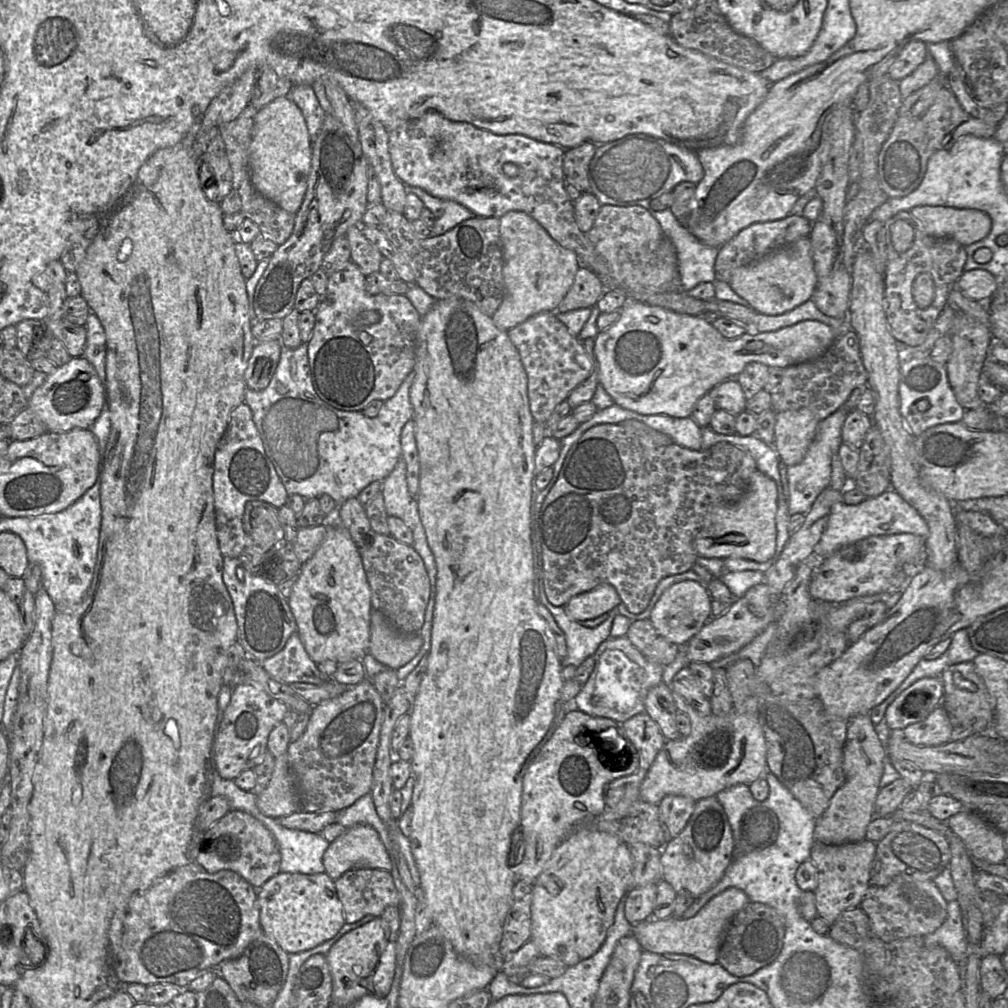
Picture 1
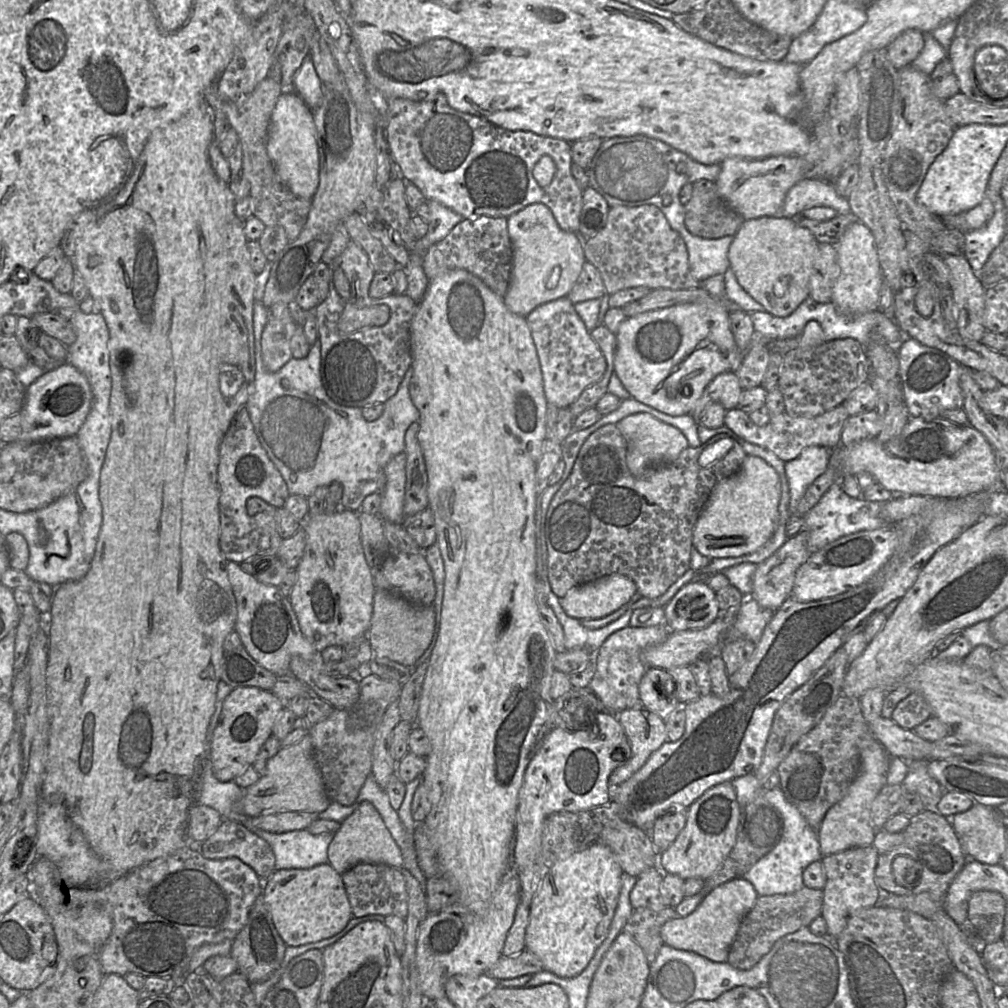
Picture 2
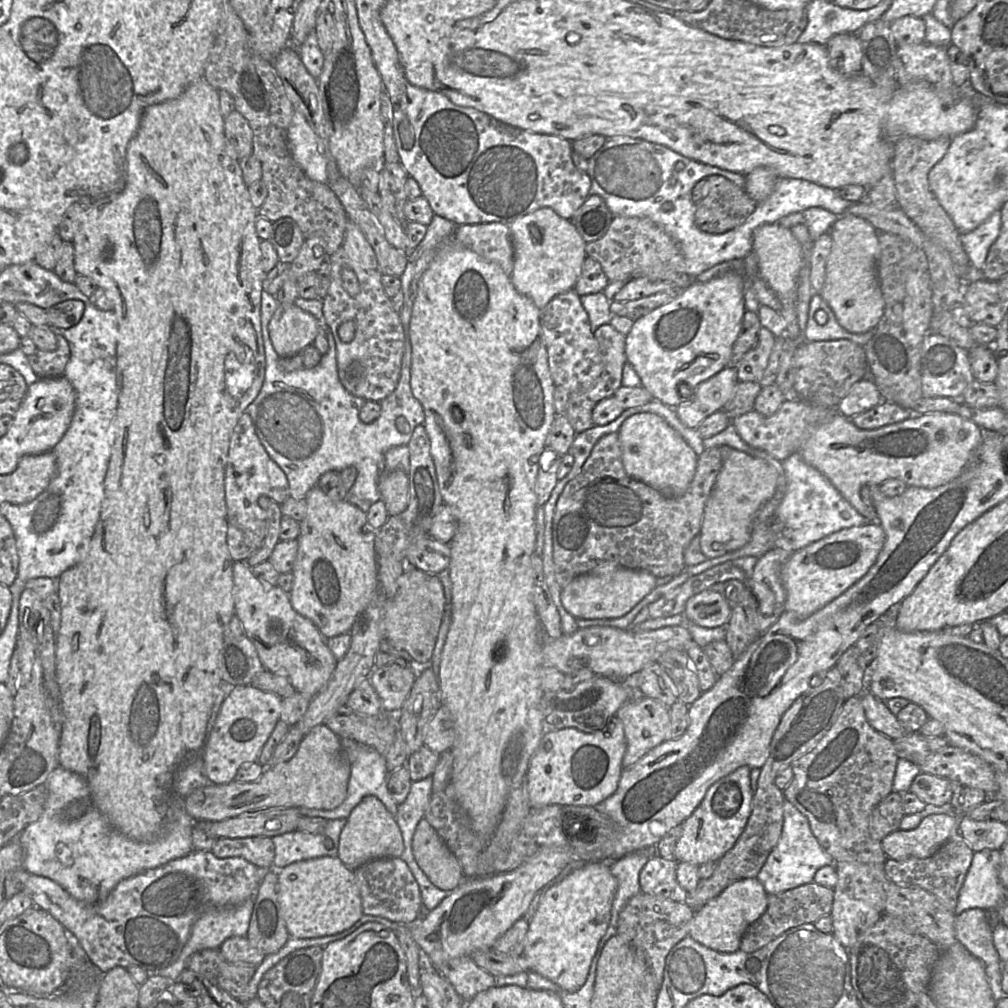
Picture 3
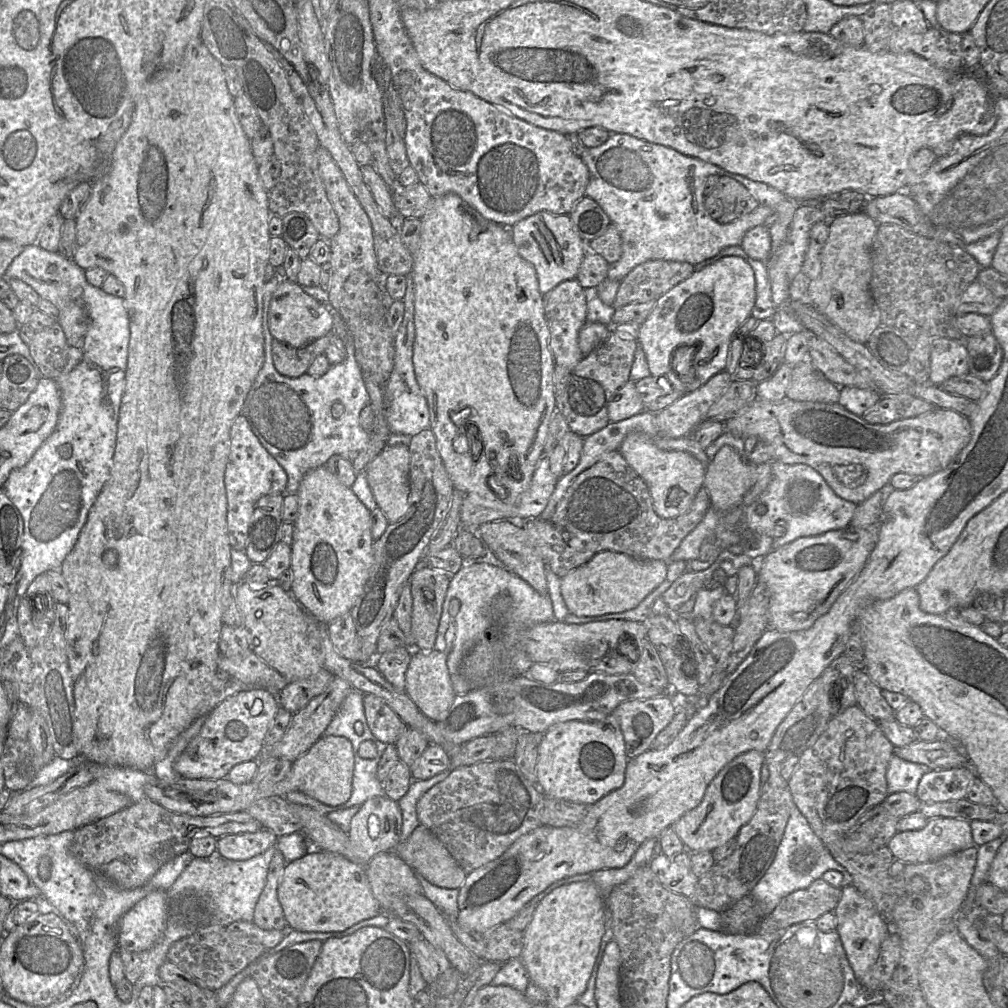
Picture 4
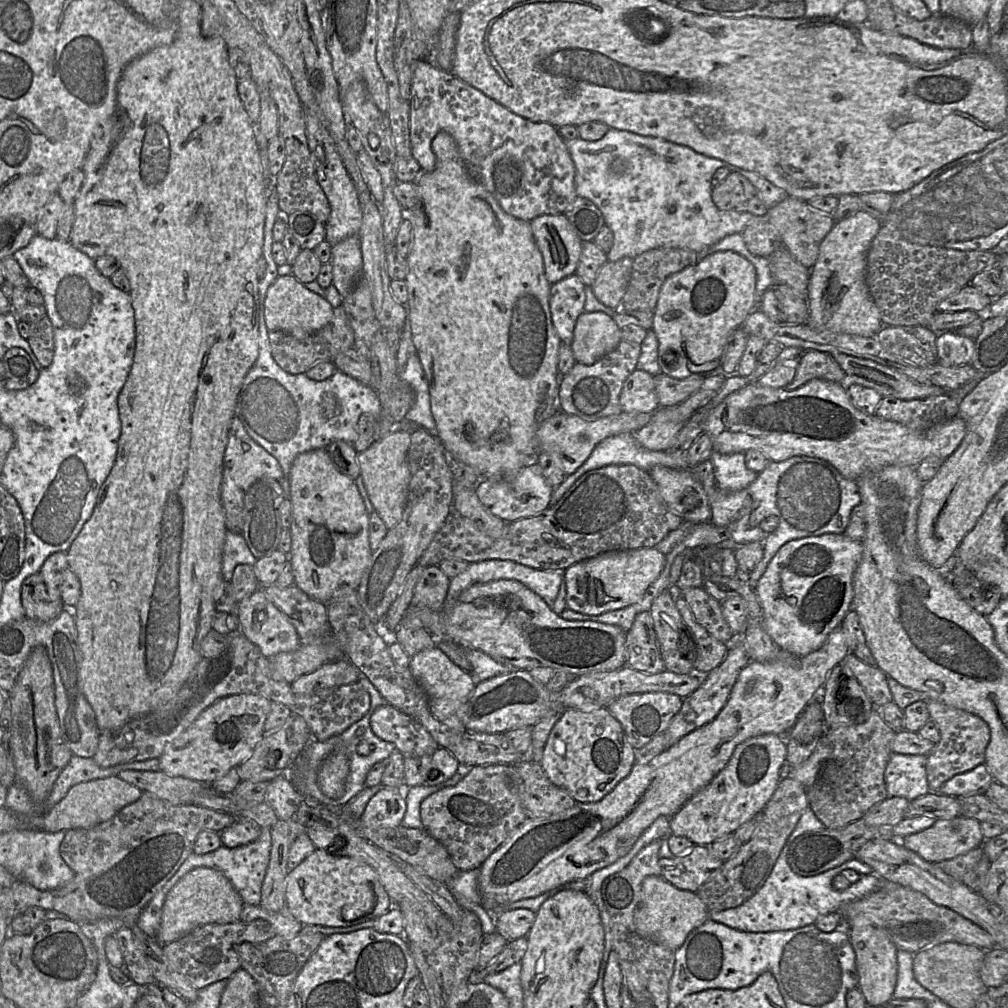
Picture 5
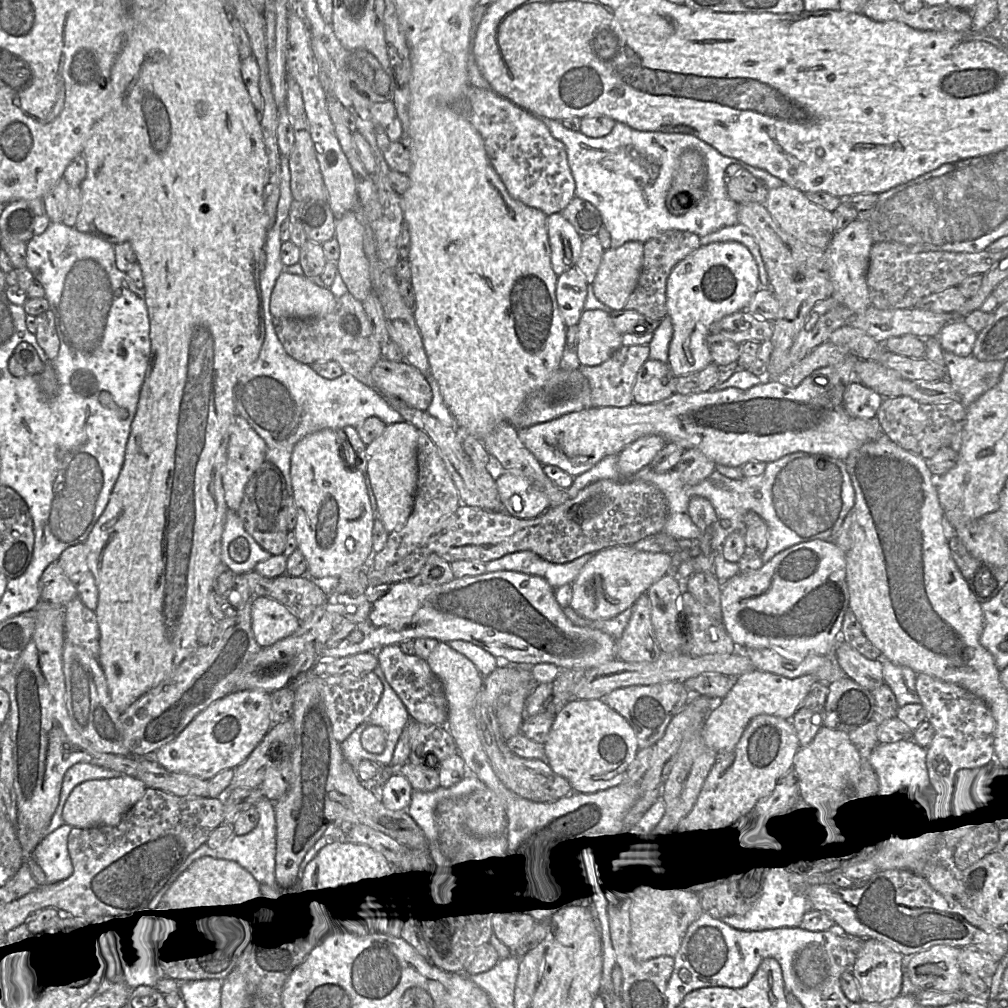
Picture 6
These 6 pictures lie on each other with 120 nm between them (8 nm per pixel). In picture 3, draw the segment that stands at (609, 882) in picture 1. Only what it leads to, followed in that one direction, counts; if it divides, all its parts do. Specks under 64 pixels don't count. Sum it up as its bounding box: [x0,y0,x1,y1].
[522,861,617,992]

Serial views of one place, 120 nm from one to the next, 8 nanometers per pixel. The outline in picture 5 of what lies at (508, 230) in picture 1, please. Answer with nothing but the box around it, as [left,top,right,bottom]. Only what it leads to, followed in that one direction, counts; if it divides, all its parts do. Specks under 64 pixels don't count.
[530,214,583,285]

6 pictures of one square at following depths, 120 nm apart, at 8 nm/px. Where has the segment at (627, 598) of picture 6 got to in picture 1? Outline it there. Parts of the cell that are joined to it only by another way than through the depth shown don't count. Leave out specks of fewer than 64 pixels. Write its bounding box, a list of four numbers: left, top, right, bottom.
[564,584,620,622]

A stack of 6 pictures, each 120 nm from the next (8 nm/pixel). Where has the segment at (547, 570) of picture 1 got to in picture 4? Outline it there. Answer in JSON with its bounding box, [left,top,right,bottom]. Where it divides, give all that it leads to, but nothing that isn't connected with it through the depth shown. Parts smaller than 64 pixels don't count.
[523,451,710,578]

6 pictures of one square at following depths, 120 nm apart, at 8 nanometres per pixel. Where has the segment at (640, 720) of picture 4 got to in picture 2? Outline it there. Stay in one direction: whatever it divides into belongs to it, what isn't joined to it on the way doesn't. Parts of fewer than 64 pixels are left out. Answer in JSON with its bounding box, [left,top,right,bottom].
[609,706,668,791]

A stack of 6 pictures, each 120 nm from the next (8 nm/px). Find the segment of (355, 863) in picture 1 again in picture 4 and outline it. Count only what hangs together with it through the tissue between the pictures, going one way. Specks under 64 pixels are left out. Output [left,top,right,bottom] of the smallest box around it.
[347,795,402,865]

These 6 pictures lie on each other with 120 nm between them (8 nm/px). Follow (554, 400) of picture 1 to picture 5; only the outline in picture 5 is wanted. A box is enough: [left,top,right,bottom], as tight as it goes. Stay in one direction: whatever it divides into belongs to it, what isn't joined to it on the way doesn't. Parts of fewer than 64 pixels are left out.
[549,273,585,344]

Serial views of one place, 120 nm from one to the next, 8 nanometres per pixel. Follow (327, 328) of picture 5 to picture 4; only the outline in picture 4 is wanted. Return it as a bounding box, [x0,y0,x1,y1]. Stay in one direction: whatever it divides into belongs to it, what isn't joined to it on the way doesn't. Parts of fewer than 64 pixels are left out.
[272,335,330,378]

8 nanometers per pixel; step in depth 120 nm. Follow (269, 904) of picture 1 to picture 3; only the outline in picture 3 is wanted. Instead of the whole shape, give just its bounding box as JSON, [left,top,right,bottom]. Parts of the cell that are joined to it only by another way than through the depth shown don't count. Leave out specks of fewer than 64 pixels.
[277,856,363,939]

